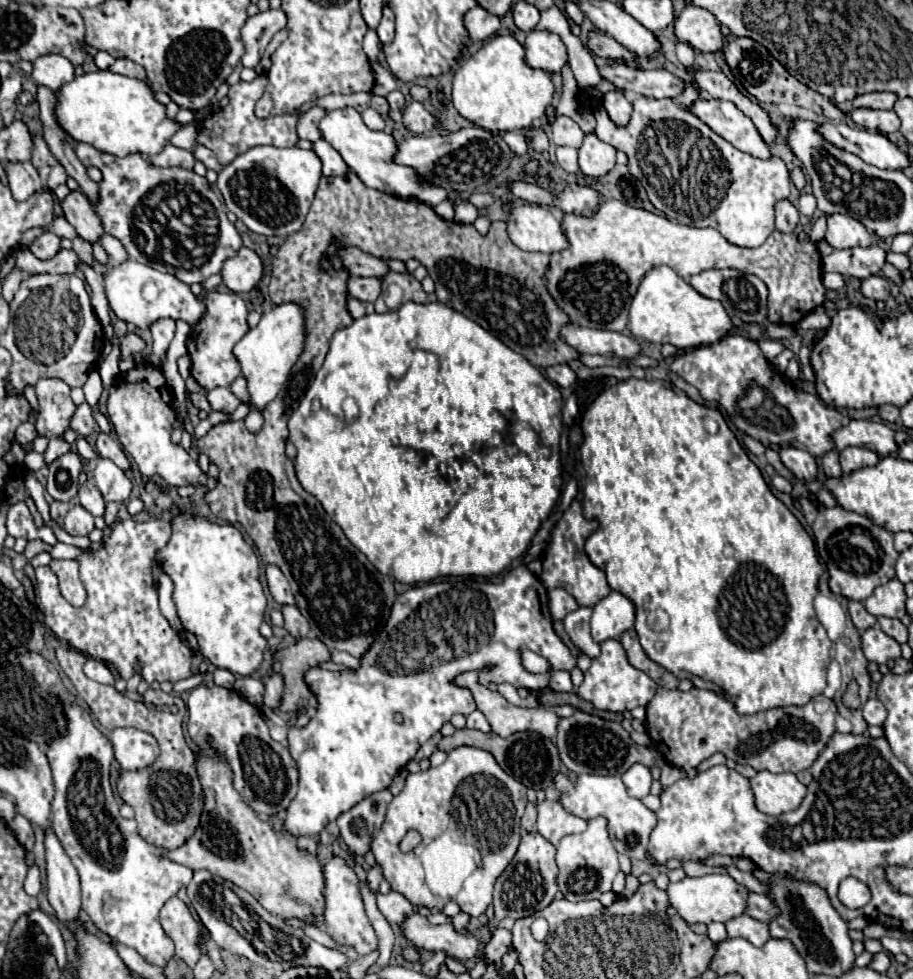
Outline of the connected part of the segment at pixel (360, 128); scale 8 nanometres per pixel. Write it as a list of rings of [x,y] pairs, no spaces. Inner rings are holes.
[[[343,108],[343,110],[333,110],[333,112],[327,112],[325,118],[321,118],[319,122],[319,132],[323,136],[323,140],[327,144],[331,144],[345,160],[345,164],[369,186],[369,188],[375,188],[375,190],[381,190],[381,192],[387,192],[391,196],[399,196],[399,198],[413,198],[413,200],[423,200],[425,204],[429,206],[437,206],[441,204],[445,198],[447,198],[447,190],[435,186],[431,188],[431,184],[423,184],[415,172],[411,172],[411,168],[403,168],[403,166],[397,166],[397,164],[391,164],[391,156],[395,154],[395,140],[391,134],[387,132],[375,132],[375,130],[369,130],[361,118],[361,114],[355,110],[355,108]]]

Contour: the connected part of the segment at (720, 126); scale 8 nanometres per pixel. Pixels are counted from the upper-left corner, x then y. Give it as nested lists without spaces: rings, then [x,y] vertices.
[[[707,98],[697,100],[697,118],[703,120],[713,132],[723,136],[727,142],[731,142],[735,148],[749,152],[759,158],[769,158],[771,152],[767,144],[761,140],[759,132],[755,132],[755,126],[743,112],[735,108],[731,102]]]

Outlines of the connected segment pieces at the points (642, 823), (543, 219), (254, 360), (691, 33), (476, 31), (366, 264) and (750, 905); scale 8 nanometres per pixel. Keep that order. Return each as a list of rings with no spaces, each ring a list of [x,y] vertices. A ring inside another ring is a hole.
[[[567,770],[557,772],[553,778],[553,786],[559,794],[559,802],[569,814],[575,814],[583,820],[591,820],[595,816],[607,818],[609,838],[619,854],[629,856],[631,860],[643,860],[647,856],[649,834],[655,828],[655,812],[651,812],[641,800],[631,798],[617,776],[597,776],[597,774],[577,774],[575,778],[567,776]]]
[[[519,204],[509,210],[507,232],[513,244],[529,252],[557,252],[567,248],[561,222],[539,204]]]
[[[281,304],[271,312],[263,314],[261,322],[251,328],[233,348],[233,354],[241,366],[241,374],[247,380],[249,402],[241,402],[231,414],[231,420],[245,420],[249,412],[263,412],[265,406],[275,400],[281,386],[285,384],[291,366],[303,350],[303,310],[297,304]]]
[[[685,6],[675,18],[673,30],[679,42],[687,42],[699,52],[717,52],[723,48],[719,22],[705,8]]]
[[[479,6],[471,8],[471,10],[465,14],[463,22],[465,22],[465,28],[467,28],[471,40],[487,40],[487,38],[493,36],[493,34],[499,30],[499,26],[501,26],[501,20],[499,20],[497,16],[491,16],[487,10],[483,10],[483,8],[479,8]]]
[[[347,248],[347,252],[343,252],[341,260],[343,260],[343,264],[347,264],[347,268],[353,276],[373,276],[373,278],[383,280],[389,274],[389,266],[385,260],[367,256],[365,252],[359,252],[359,248]]]
[[[747,892],[747,910],[745,910],[745,914],[749,914],[751,918],[757,918],[761,922],[769,922],[771,916],[775,916],[775,912],[777,912],[777,908],[771,904],[769,896]]]

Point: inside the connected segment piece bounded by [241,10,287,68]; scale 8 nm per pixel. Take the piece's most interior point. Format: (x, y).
(257, 32)

